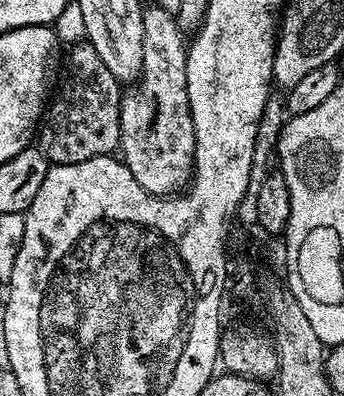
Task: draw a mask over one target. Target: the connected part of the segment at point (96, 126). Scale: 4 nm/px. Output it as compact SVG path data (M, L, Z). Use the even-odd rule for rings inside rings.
M81 42L72 48L68 56L68 84L60 88L60 97L49 103L46 115L38 125L38 147L44 153L49 165L53 164L81 164L99 156L112 156L120 146L120 81L106 70L106 62L98 58L98 50L94 50L92 44Z

